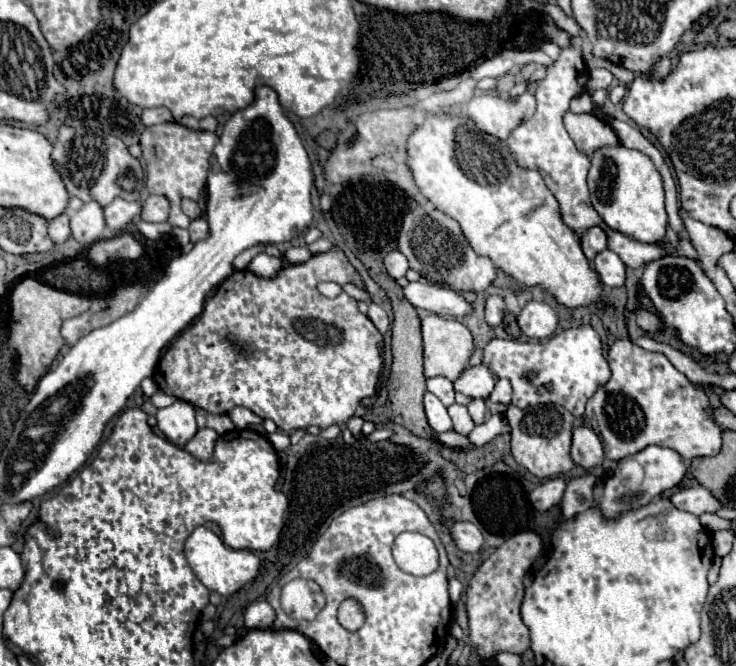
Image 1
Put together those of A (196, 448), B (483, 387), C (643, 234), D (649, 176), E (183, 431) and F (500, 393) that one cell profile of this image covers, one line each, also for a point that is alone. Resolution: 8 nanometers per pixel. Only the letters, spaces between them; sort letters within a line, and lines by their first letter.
A
B
C D
E
F

